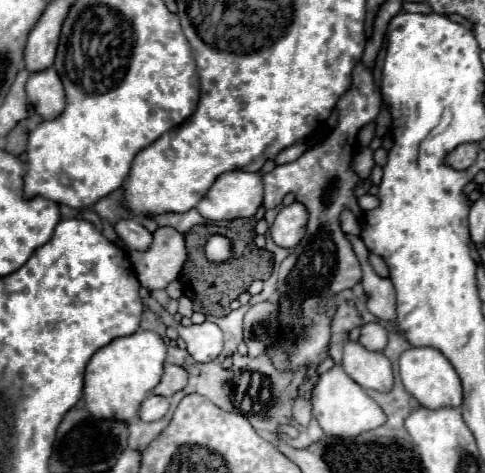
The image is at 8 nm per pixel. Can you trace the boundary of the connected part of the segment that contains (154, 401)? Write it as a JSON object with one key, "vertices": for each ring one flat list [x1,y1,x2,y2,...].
{"vertices":[[148,394,146,400,140,404,138,416,144,422,154,422,154,420,160,420,168,412,168,406,170,406,168,398,156,396,156,394]]}

